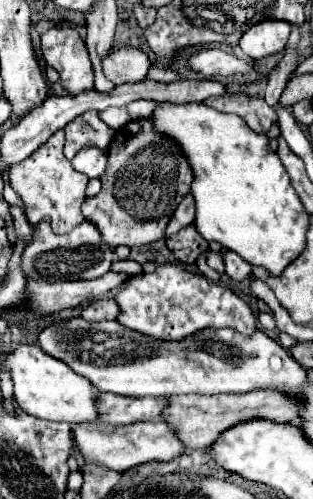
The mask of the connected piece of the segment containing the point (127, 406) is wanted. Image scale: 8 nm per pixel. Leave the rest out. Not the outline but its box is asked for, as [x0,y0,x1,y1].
[98,394,168,424]

